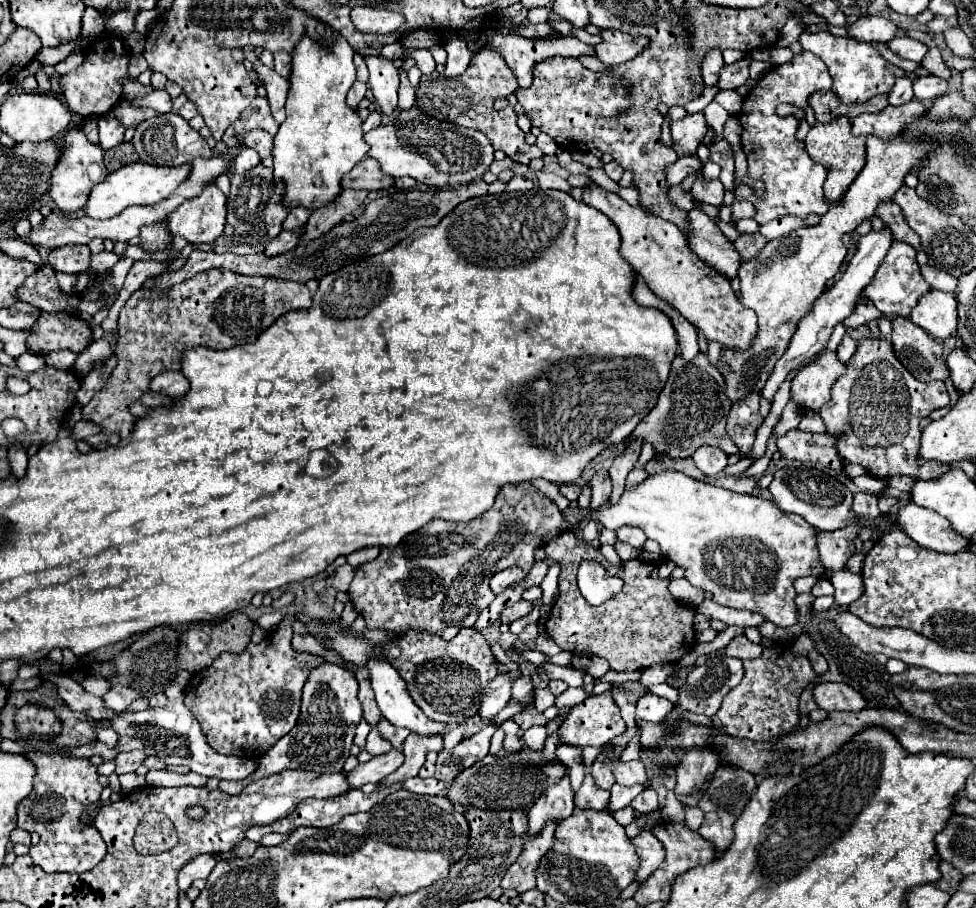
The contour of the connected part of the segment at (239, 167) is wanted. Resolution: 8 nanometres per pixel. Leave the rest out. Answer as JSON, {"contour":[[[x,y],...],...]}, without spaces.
{"contour":[[[242,147],[236,161],[234,161],[234,173],[244,173],[250,171],[252,167],[256,167],[260,163],[260,157],[256,155],[256,151],[252,151],[250,147]]]}

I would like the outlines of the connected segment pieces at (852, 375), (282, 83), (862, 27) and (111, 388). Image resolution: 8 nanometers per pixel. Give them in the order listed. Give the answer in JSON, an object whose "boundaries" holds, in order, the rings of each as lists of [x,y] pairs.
{"boundaries":[[[[862,339],[856,355],[846,363],[846,375],[832,385],[832,399],[820,409],[828,435],[834,435],[840,457],[858,463],[868,475],[886,479],[908,475],[914,479],[942,477],[950,465],[920,459],[920,419],[948,405],[948,391],[942,381],[924,383],[896,359],[890,341]]],[[[246,49],[244,53],[246,53],[246,59],[254,63],[254,69],[258,71],[260,81],[266,85],[266,91],[268,91],[266,97],[268,97],[268,101],[270,101],[272,117],[276,119],[278,125],[284,123],[284,119],[286,119],[286,115],[284,115],[284,103],[286,103],[288,87],[290,87],[290,85],[288,85],[288,79],[280,77],[276,71],[268,69],[268,67],[264,67],[264,65],[258,61],[258,57],[256,57],[256,53],[254,53],[252,49]]],[[[866,15],[848,27],[856,41],[882,41],[888,43],[898,35],[898,27],[884,15]]],[[[228,269],[202,271],[168,291],[134,291],[118,319],[118,341],[114,345],[118,365],[106,385],[82,407],[82,417],[98,425],[102,431],[84,441],[96,447],[108,443],[108,437],[114,433],[120,439],[128,439],[136,423],[128,405],[148,393],[148,385],[156,375],[164,371],[180,371],[182,357],[188,349],[230,349],[254,343],[280,315],[294,309],[308,309],[310,303],[310,291],[304,283],[274,277],[250,277]]]]}

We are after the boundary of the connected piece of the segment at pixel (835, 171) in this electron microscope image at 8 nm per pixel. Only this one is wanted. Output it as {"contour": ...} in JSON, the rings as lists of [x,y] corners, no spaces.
{"contour":[[[838,117],[830,123],[814,123],[814,127],[810,129],[810,133],[806,135],[804,143],[806,143],[806,151],[808,155],[824,165],[828,169],[828,177],[824,183],[824,195],[826,199],[840,199],[840,195],[844,193],[844,187],[848,187],[848,183],[852,183],[852,179],[856,179],[856,175],[860,173],[860,167],[864,167],[864,141],[866,137],[854,137],[852,135],[852,125],[848,117]]]}

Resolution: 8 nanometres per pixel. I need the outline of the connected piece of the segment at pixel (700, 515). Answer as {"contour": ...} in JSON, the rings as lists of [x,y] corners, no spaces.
{"contour":[[[664,471],[664,473],[658,473],[658,475],[650,475],[644,483],[640,483],[636,489],[632,491],[626,491],[620,501],[616,505],[602,505],[600,509],[596,509],[596,519],[606,527],[606,529],[616,529],[616,527],[622,527],[622,525],[634,525],[634,527],[640,527],[644,529],[646,537],[648,539],[654,539],[660,549],[662,549],[662,557],[664,559],[670,559],[674,561],[678,567],[682,567],[686,571],[686,579],[702,589],[702,591],[708,591],[712,593],[712,601],[716,601],[718,605],[724,605],[724,607],[730,607],[730,609],[748,609],[752,613],[758,613],[762,615],[764,619],[772,621],[774,625],[778,627],[790,627],[790,625],[796,625],[798,623],[798,607],[794,603],[796,599],[796,589],[794,589],[794,581],[798,577],[808,577],[808,575],[814,575],[814,577],[822,577],[824,575],[824,563],[820,559],[820,553],[818,553],[818,543],[816,543],[816,533],[818,529],[804,523],[804,519],[800,519],[800,515],[788,515],[780,509],[776,509],[776,505],[772,501],[766,501],[762,497],[754,497],[754,495],[740,495],[740,493],[734,493],[734,491],[728,491],[728,489],[722,489],[722,487],[714,487],[714,485],[708,485],[706,481],[696,481],[684,473],[678,473],[678,471]]]}

